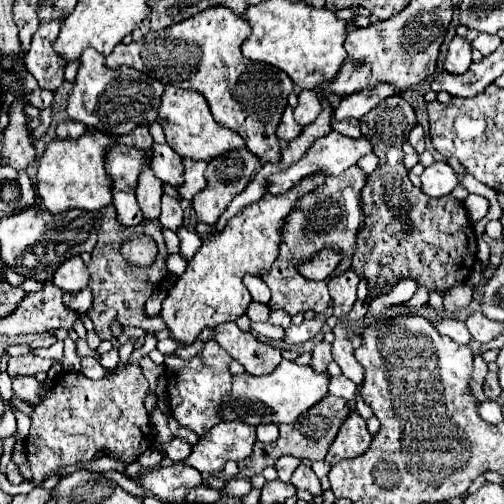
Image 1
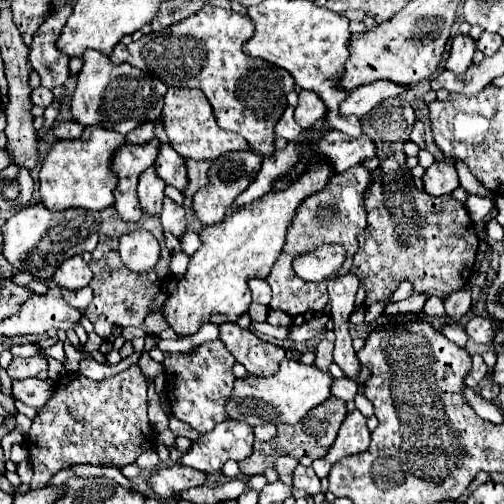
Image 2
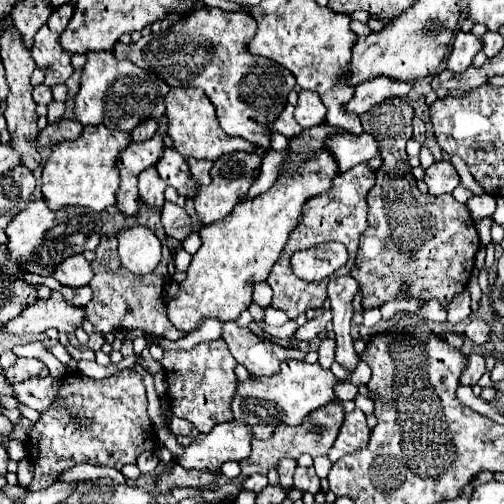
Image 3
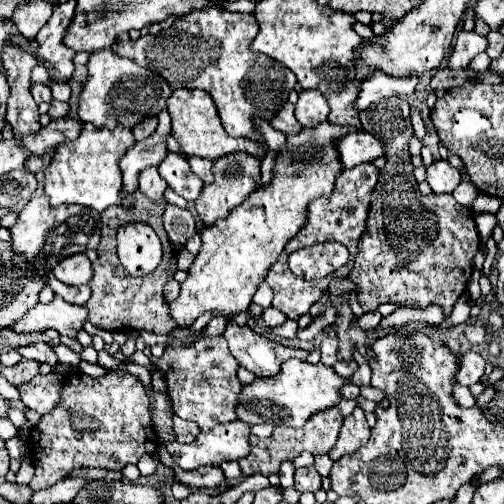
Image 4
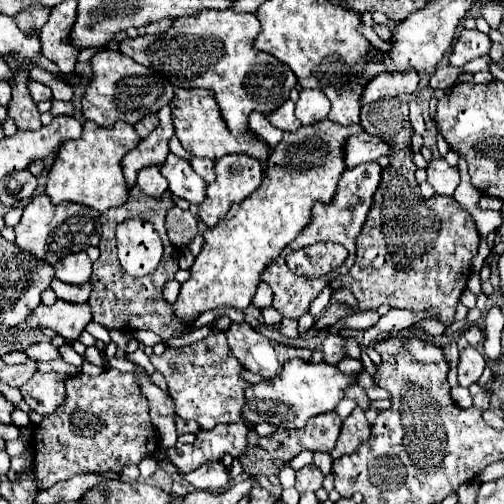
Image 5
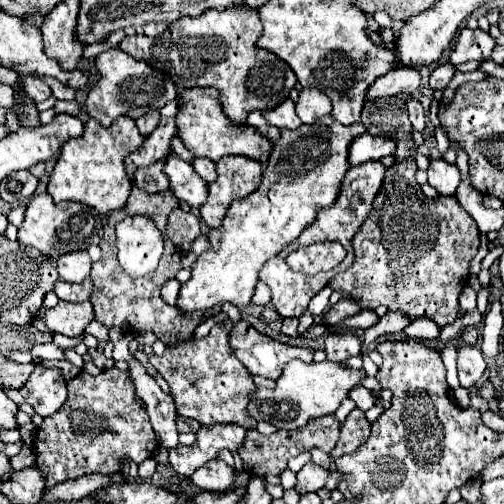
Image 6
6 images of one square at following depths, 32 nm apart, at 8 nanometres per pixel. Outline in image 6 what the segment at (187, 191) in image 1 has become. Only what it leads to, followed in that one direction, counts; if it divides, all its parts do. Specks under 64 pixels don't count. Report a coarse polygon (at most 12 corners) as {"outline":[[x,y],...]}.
{"outline":[[194,158],[194,170],[206,180],[216,180],[214,162]]}

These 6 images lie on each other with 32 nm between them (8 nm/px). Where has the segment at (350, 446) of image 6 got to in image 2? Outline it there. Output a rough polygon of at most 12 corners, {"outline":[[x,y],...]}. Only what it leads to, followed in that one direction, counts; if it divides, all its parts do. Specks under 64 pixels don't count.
{"outline":[[354,410],[342,422],[326,460],[364,452],[370,444],[366,418]]}

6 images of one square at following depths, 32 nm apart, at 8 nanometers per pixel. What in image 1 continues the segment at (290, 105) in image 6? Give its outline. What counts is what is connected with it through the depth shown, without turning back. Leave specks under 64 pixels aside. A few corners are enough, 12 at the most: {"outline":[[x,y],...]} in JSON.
{"outline":[[288,106],[278,126],[280,140],[294,140],[302,132]]}

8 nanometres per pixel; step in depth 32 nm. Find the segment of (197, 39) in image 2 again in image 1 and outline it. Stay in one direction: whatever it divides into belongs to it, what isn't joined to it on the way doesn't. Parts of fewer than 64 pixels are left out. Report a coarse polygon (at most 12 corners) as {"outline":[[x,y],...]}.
{"outline":[[206,8],[118,44],[130,66],[200,92],[262,162],[294,84],[240,46],[250,24]]}

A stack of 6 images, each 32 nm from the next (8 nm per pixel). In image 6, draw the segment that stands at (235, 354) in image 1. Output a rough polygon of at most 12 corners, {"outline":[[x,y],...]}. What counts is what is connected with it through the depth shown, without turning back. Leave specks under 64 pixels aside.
{"outline":[[246,320],[230,346],[250,374],[276,380],[286,362],[312,362],[296,348],[260,334]]}

